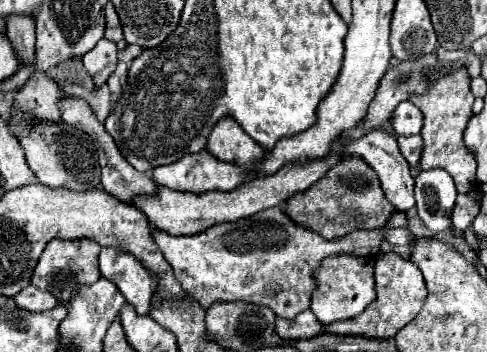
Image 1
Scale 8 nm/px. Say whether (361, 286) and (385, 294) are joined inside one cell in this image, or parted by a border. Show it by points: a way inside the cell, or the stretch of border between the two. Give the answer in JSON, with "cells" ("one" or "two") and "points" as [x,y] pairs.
{"cells":"two","points":[[325,325],[346,321],[359,316],[368,307],[368,304],[371,304],[376,299],[373,273],[374,257]]}

